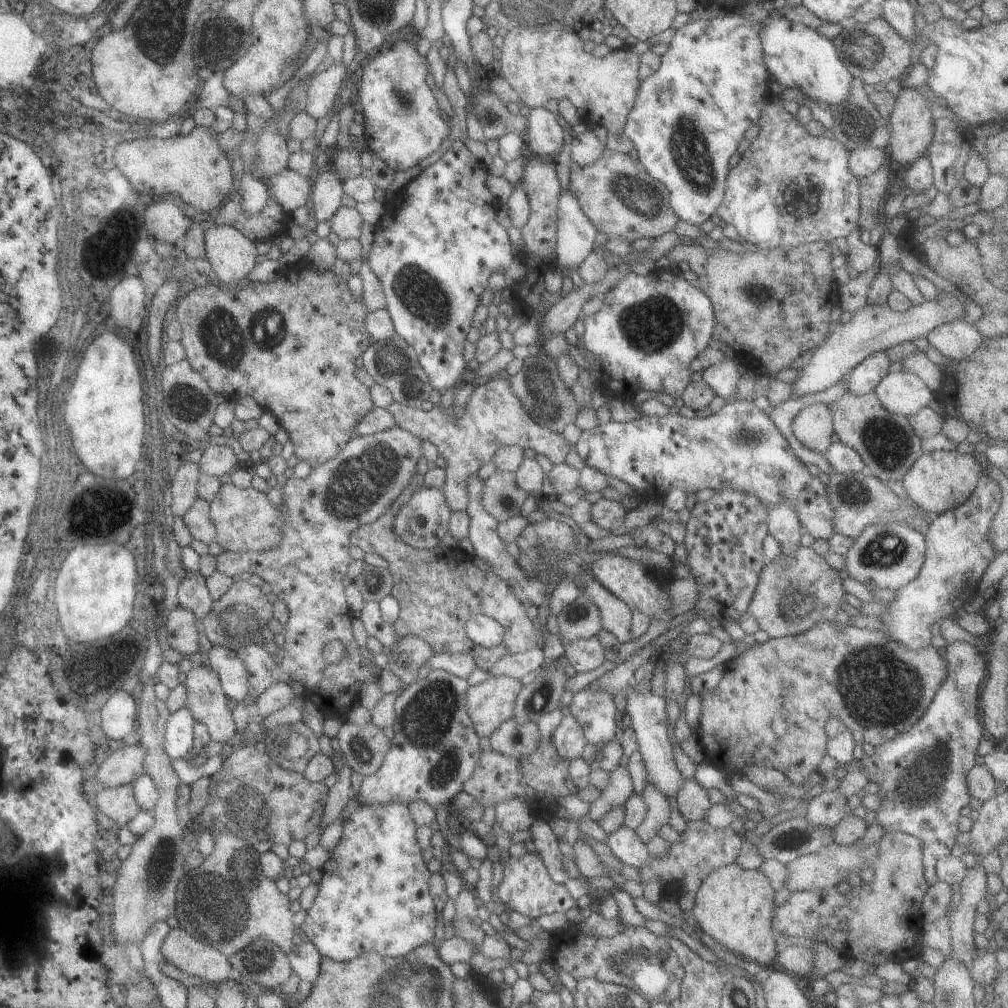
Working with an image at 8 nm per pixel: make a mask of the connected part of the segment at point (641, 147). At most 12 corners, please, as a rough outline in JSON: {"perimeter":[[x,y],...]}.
{"perimeter":[[759,22],[675,30],[617,138],[678,220],[769,99]]}

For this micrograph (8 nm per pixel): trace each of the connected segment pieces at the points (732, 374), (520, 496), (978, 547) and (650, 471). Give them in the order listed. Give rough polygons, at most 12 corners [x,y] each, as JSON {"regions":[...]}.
{"regions":[[[724,358],[701,371],[714,396],[728,399],[740,376],[735,359]],[[514,472],[483,480],[481,506],[497,522],[520,516],[528,495]],[[1000,487],[931,516],[917,576],[879,616],[905,648],[961,611],[996,551]],[[752,401],[581,430],[585,465],[637,497],[726,483],[781,498],[814,540],[825,486]]]}

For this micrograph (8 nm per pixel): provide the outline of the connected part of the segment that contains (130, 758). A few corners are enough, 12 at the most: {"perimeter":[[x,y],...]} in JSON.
{"perimeter":[[119,746],[99,764],[101,788],[143,774],[144,748]]}

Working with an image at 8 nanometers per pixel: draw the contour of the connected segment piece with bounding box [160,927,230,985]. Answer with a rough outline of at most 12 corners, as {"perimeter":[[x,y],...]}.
{"perimeter":[[179,927],[160,952],[182,972],[227,983],[228,958]]}

